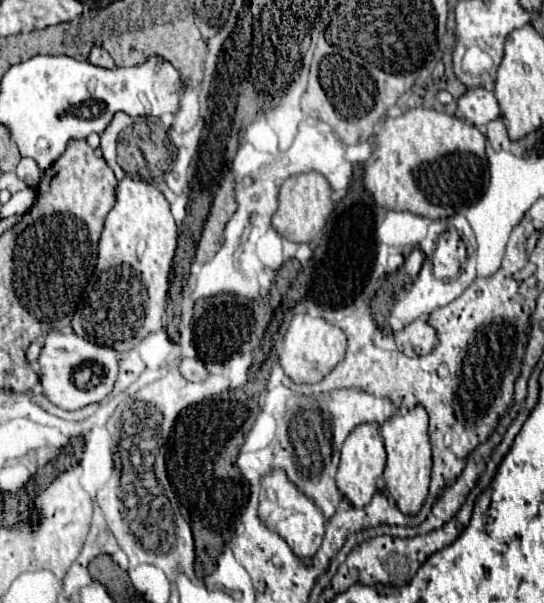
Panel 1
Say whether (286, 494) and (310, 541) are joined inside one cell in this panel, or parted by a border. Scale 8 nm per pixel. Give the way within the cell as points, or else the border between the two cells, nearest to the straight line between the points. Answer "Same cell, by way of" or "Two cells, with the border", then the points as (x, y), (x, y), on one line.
Same cell, by way of (310, 514)

